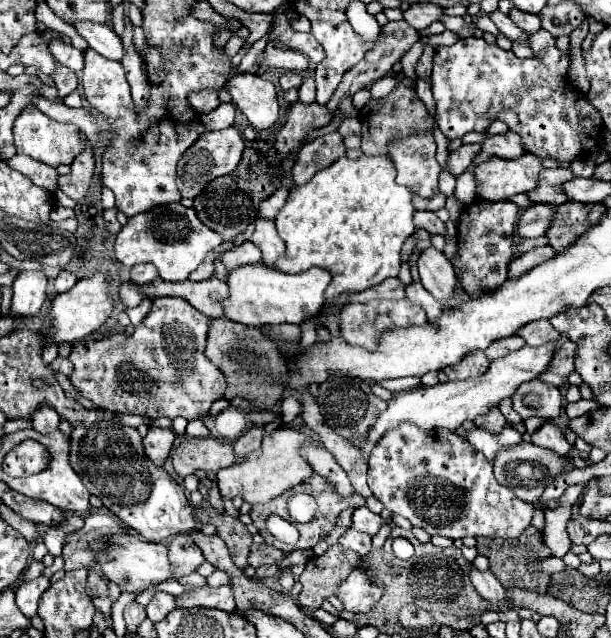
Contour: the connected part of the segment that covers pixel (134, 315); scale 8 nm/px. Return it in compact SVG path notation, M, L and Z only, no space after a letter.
M145 298L139 306L129 308L129 310L127 310L127 316L131 318L131 324L133 324L133 326L139 326L139 324L143 322L143 318L147 316L149 308L151 308L151 300L147 300L147 298Z

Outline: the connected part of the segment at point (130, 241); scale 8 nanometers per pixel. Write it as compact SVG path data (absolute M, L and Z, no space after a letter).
M179 202L155 206L149 212L129 218L129 222L121 228L115 240L115 258L125 266L135 266L141 262L151 262L159 268L159 276L163 280L181 282L187 280L191 272L203 264L205 256L219 248L225 240L207 228L195 214L193 208L185 208Z

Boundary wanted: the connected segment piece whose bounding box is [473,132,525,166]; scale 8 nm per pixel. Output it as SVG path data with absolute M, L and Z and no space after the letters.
M517 132L495 134L495 136L487 136L481 142L481 152L473 158L473 166L475 164L483 164L491 156L497 156L497 158L519 158L523 154L525 154L525 148L523 148L521 136Z

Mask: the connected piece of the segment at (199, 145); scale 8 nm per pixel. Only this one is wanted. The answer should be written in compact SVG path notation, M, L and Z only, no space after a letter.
M225 128L217 132L205 132L201 134L193 146L187 148L187 152L181 156L179 166L177 166L177 186L183 198L195 198L211 180L217 176L231 174L235 166L241 162L241 154L245 150L245 140L239 130L235 128Z

